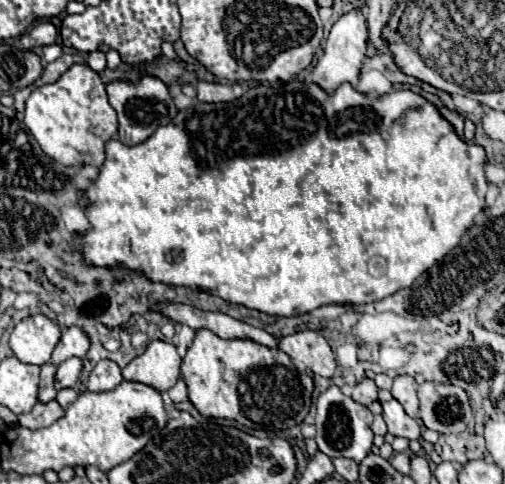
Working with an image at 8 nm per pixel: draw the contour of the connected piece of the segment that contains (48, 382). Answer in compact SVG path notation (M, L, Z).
M50 364L42 366L42 374L40 374L40 388L38 388L38 398L40 402L52 402L56 398L56 390L54 390L54 374L56 368Z

